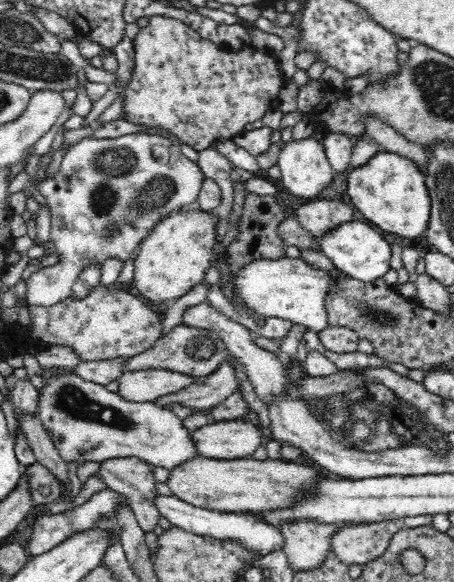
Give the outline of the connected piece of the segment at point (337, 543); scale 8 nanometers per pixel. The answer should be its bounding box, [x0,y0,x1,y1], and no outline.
[330,521,398,565]

